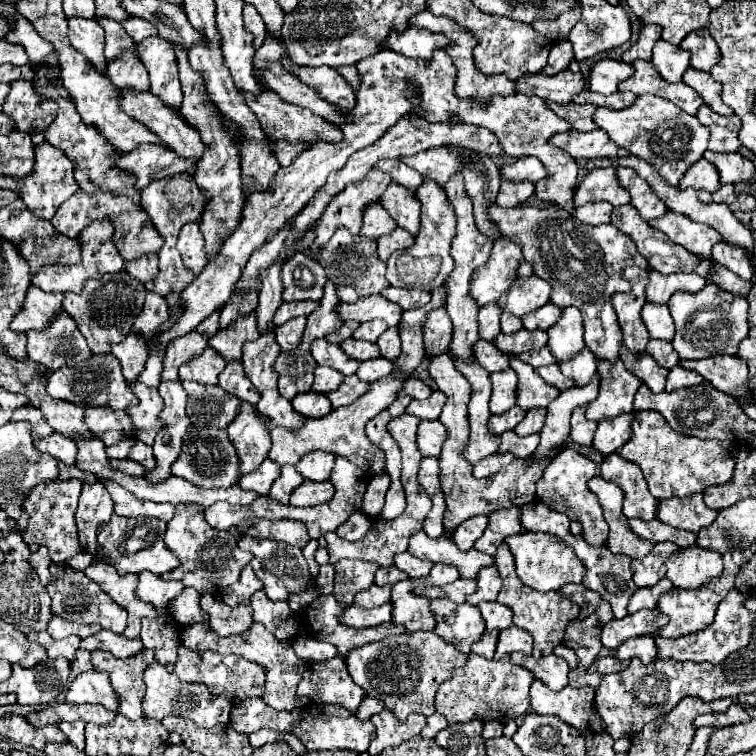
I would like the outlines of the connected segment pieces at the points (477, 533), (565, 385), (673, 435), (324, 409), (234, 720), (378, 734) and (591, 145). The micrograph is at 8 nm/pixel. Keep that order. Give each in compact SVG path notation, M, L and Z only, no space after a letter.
M471 517L465 523L461 523L455 533L453 533L453 541L461 551L469 551L473 547L473 543L485 533L487 529L487 517Z
M557 363L547 365L547 367L539 367L537 373L543 377L543 381L545 381L547 385L557 387L559 391L567 391L567 389L573 387L573 379L565 377L565 375L559 371L559 365L557 365Z
M657 411L635 413L631 427L633 427L631 439L615 453L641 467L649 491L657 499L667 499L675 495L681 497L695 491L703 491L709 485L723 485L733 477L737 447L729 441L719 439L703 441L697 437L677 433L665 423L661 413Z
M315 391L297 393L291 403L293 403L295 411L301 413L303 417L325 417L333 409L327 395L321 395L321 393L315 393Z
M245 699L231 709L231 725L239 733L253 733L263 727L273 731L291 731L293 723L301 719L301 711L275 711L263 699Z
M383 709L381 713L373 715L371 723L375 725L375 739L371 741L367 753L369 755L377 755L387 747L395 747L401 745L403 741L415 737L421 733L421 729L425 727L425 717L421 715L411 715L405 723L401 723L393 711Z
M595 129L595 131L589 131L589 133L577 133L577 131L557 133L549 139L549 143L563 149L563 151L567 151L575 159L577 157L617 159L617 157L629 155L625 149L611 143L611 139L601 129Z

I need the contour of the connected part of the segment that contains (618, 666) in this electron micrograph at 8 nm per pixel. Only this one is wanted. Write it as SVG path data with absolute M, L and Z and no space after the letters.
M607 655L607 657L597 657L597 659L593 661L593 665L589 667L589 671L597 671L597 673L601 673L601 675L607 675L607 673L619 673L619 671L623 671L627 665L629 665L629 661L617 661L615 657Z

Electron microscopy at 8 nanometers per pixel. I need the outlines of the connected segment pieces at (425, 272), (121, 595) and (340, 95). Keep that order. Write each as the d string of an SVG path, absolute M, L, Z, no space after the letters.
M425 179L425 187L417 191L417 199L421 201L421 231L415 237L415 245L401 252L397 259L387 261L387 281L393 287L417 287L431 291L433 287L445 283L455 267L451 257L451 241L455 237L455 213L447 203L443 189L433 183L433 179Z
M95 559L87 569L85 575L95 581L115 603L119 603L127 613L129 613L129 623L127 629L123 631L125 637L135 639L139 637L141 631L141 621L147 619L157 619L161 617L159 611L155 609L155 605L151 603L143 603L137 595L137 583L139 583L139 575L119 575L115 567Z
M297 67L295 77L299 77L305 85L317 89L323 99L329 99L345 111L351 111L357 105L355 89L331 67Z

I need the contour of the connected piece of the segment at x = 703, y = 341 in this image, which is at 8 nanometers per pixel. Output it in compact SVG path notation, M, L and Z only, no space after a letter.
M707 283L699 293L675 291L669 299L669 311L675 321L673 349L681 359L701 359L709 355L737 355L741 339L747 337L747 299L733 295L715 283Z

